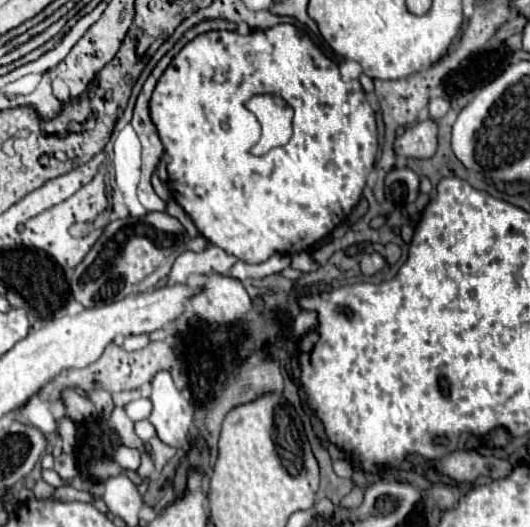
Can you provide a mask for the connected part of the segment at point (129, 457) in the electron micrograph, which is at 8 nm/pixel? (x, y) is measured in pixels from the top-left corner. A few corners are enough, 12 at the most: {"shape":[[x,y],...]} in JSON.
{"shape":[[119,442],[113,460],[125,470],[137,470],[141,464],[139,450]]}

